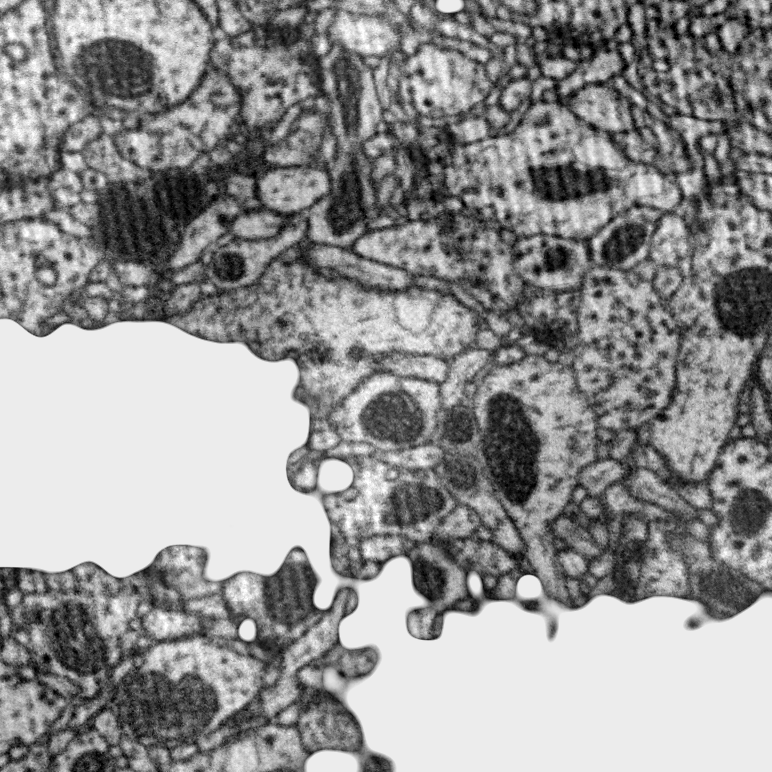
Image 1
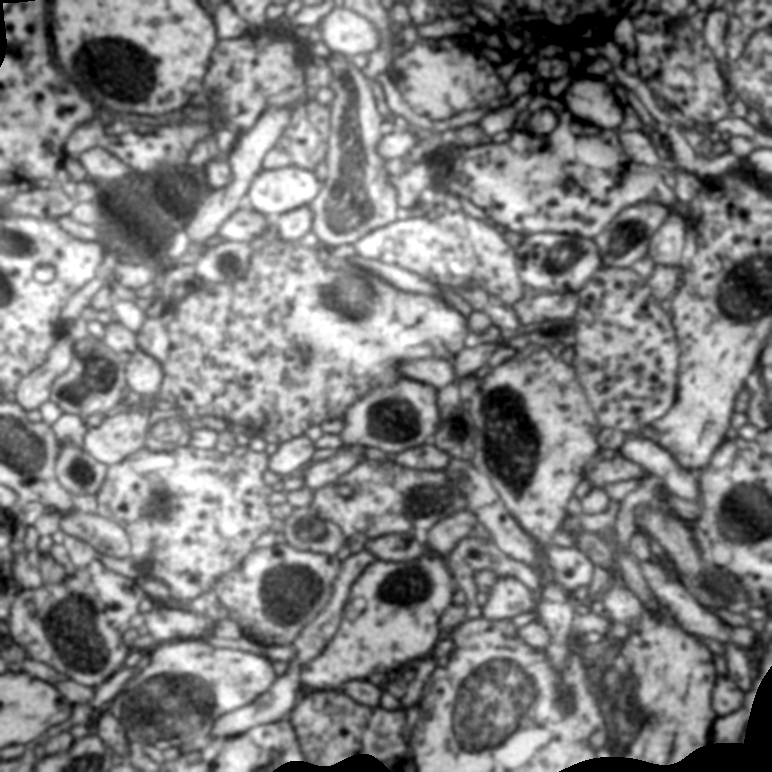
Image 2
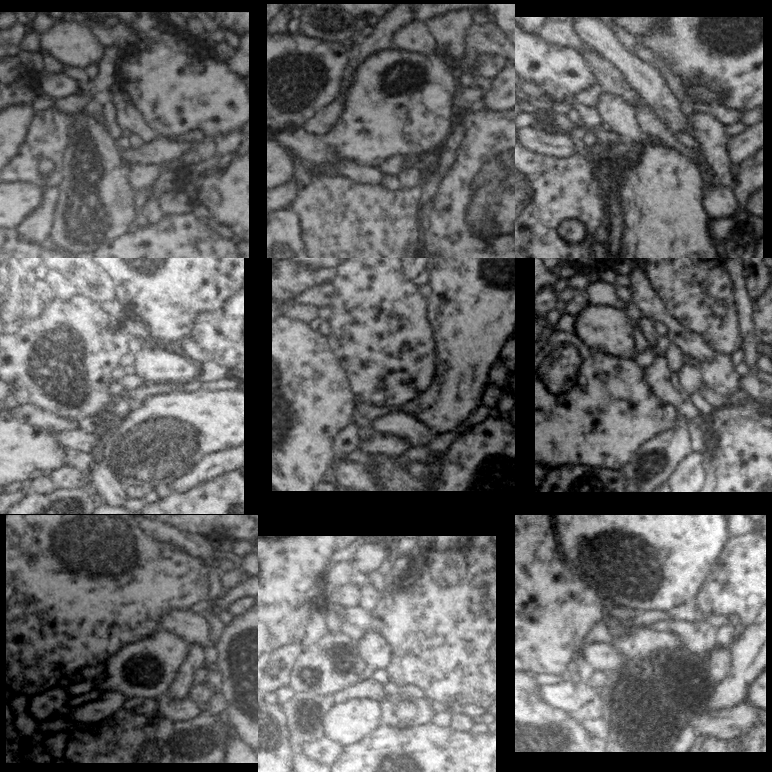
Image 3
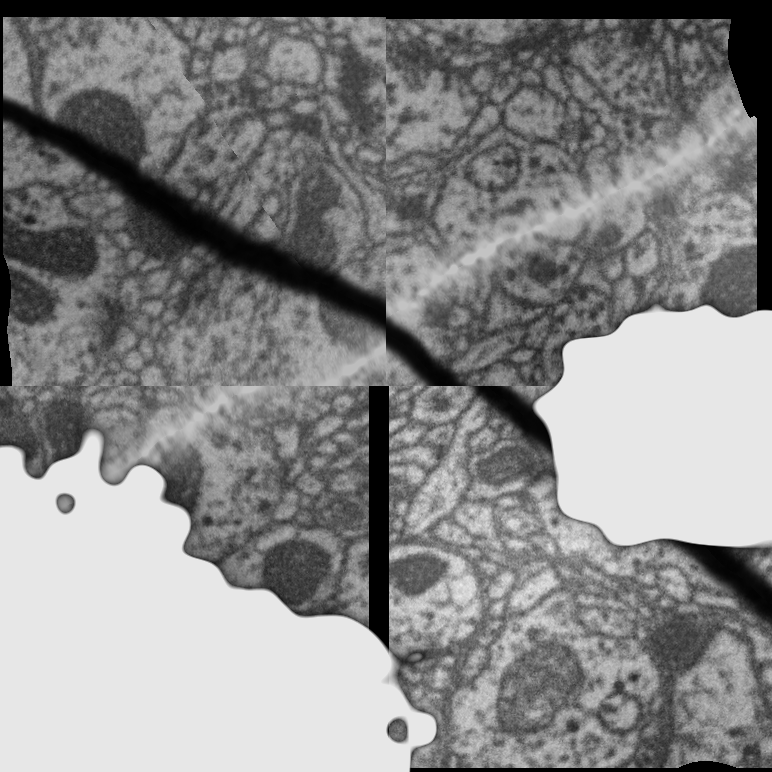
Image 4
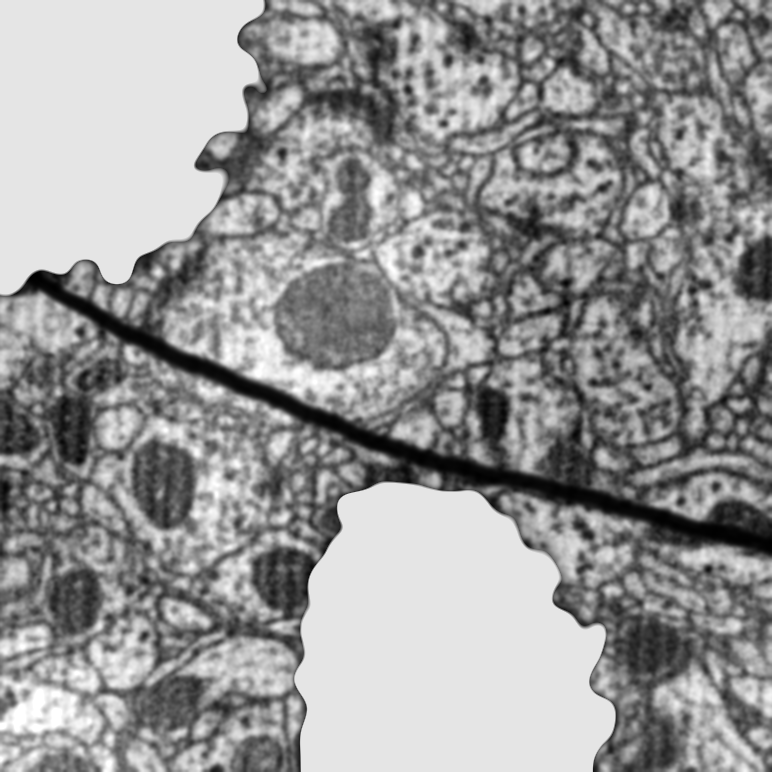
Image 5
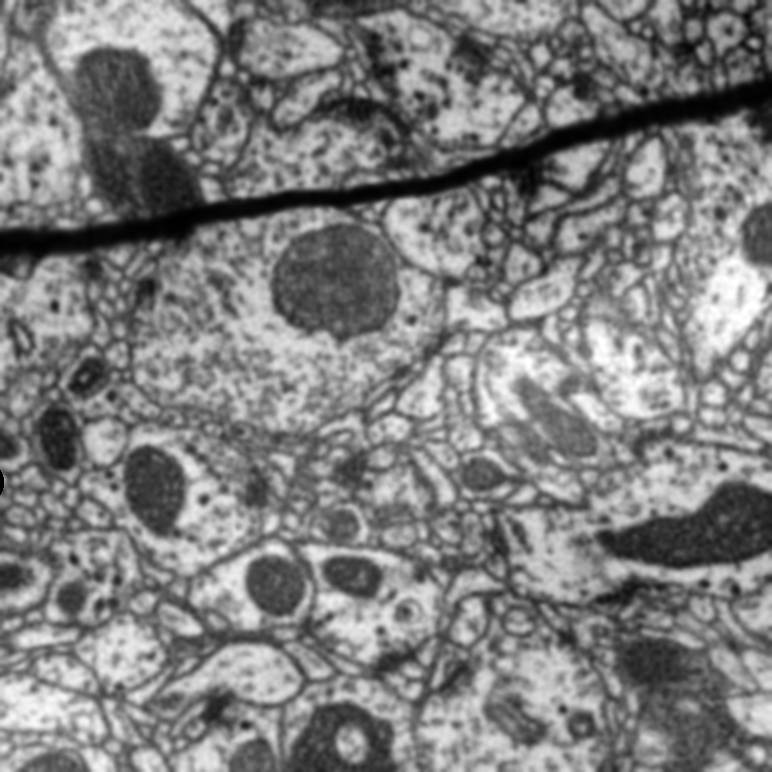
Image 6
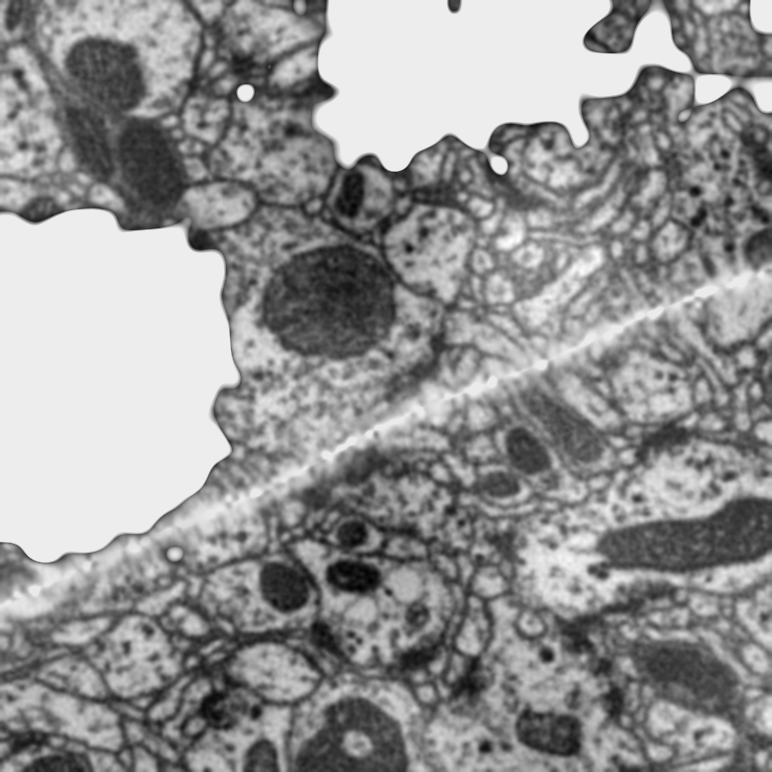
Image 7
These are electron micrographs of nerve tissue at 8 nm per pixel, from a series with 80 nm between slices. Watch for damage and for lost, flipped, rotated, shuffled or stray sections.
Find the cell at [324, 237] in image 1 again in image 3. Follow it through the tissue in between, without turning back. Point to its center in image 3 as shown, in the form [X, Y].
[96, 204]

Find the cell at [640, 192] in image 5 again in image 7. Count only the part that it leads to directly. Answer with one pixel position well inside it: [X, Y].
[655, 183]

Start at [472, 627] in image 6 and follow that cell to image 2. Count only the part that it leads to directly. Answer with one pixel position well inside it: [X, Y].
[508, 597]

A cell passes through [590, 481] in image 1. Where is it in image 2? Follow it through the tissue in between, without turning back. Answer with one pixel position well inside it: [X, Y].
[620, 469]

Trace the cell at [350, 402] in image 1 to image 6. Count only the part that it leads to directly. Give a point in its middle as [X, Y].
[425, 397]

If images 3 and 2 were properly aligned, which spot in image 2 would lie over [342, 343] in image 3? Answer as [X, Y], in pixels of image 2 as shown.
[586, 367]

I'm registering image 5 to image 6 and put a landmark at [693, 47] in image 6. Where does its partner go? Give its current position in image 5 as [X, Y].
[685, 21]

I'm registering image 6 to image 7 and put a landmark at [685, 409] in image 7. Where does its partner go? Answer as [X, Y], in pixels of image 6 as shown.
[675, 403]

